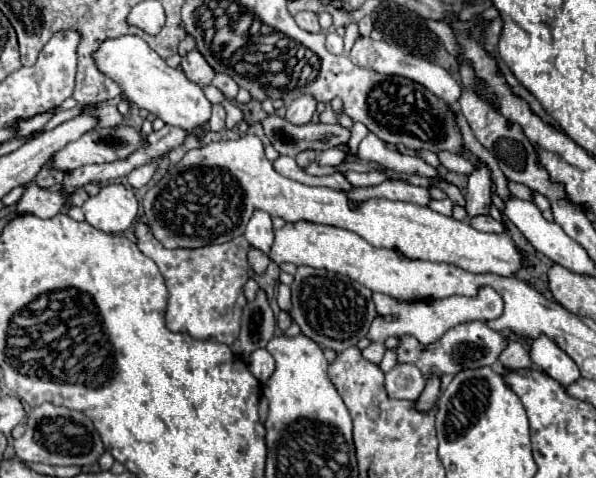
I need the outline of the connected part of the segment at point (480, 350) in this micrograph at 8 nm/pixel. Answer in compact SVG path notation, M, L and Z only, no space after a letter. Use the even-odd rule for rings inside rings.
M471 320L471 322L457 324L439 342L431 346L421 346L413 336L403 336L401 344L397 346L397 356L399 356L399 362L415 364L423 372L423 376L429 376L431 372L443 376L443 374L459 374L461 370L467 370L467 368L493 366L499 360L503 346L507 346L507 338L503 338L501 332L491 330L485 322Z

